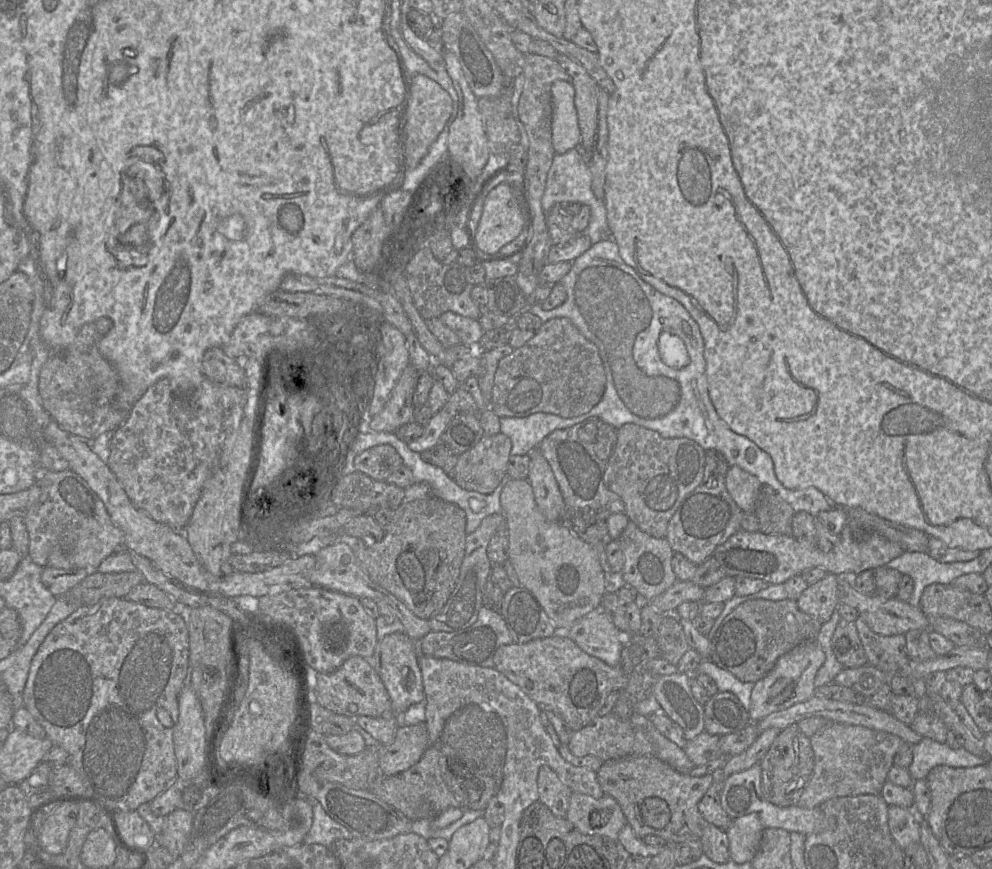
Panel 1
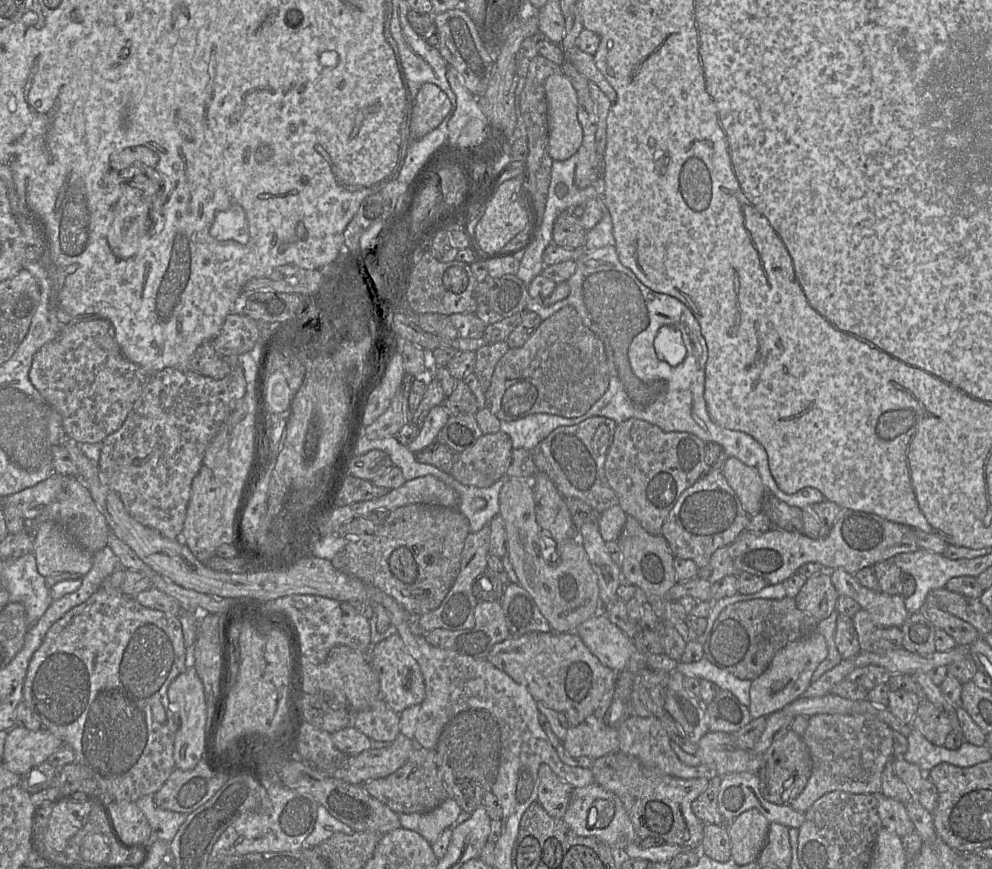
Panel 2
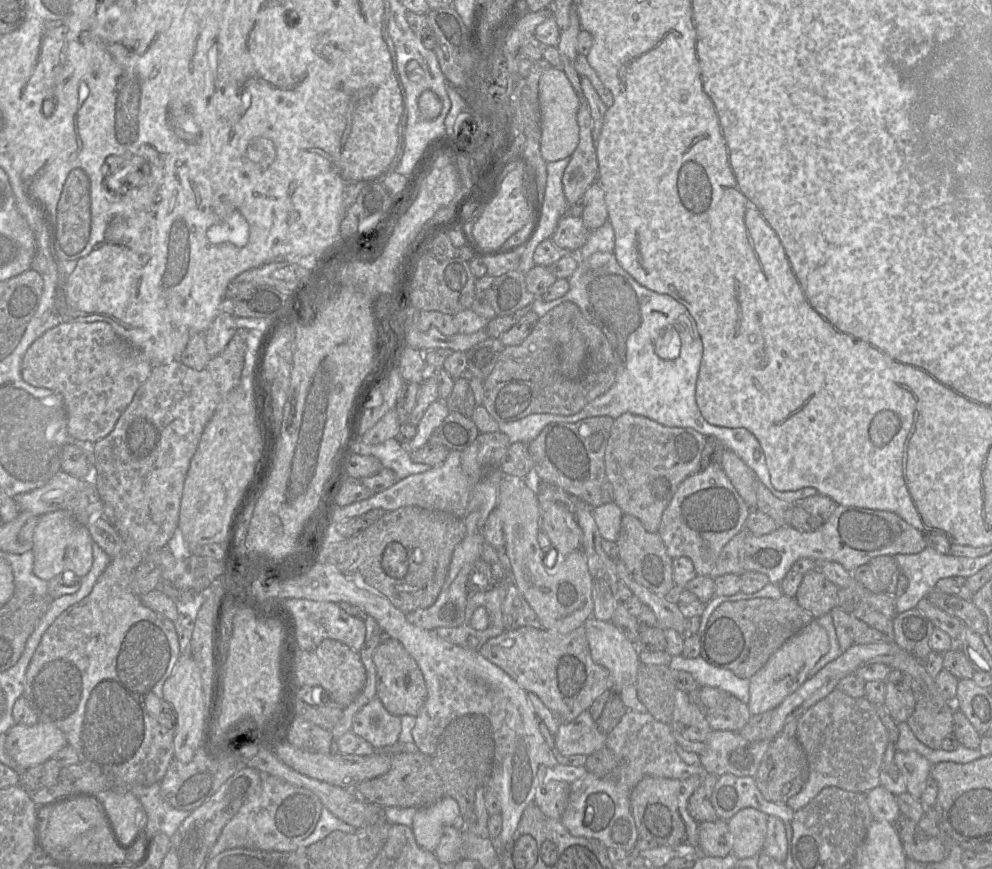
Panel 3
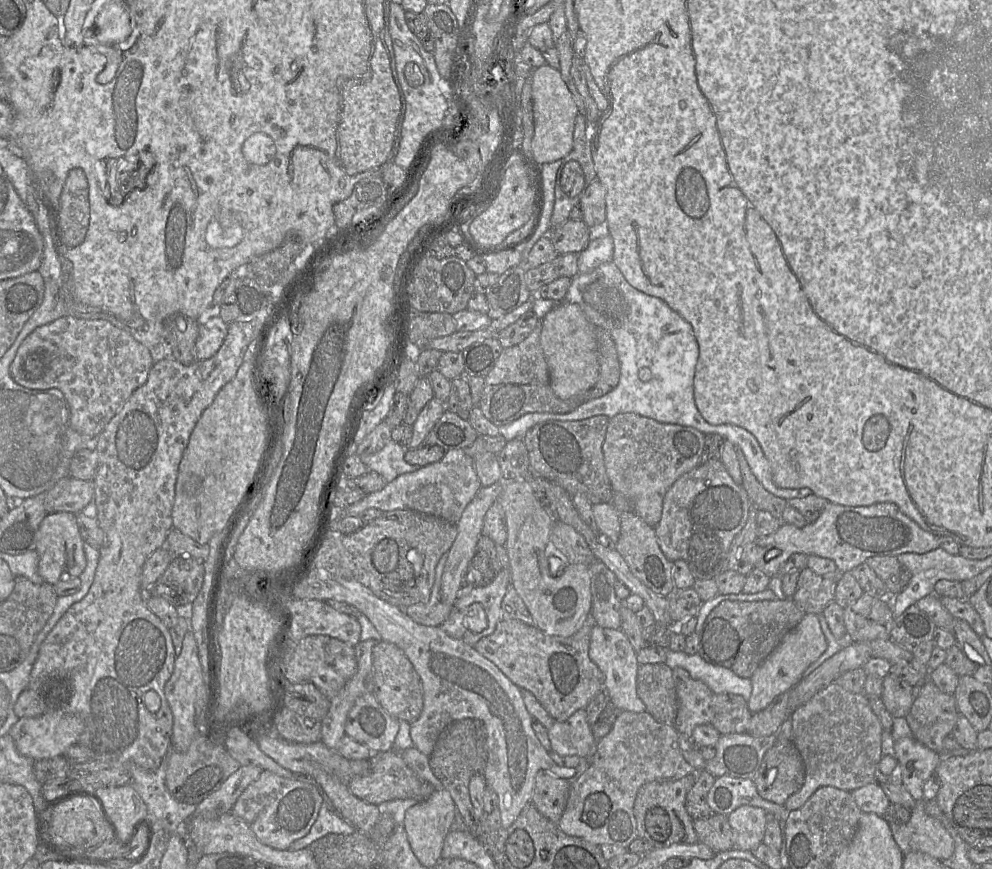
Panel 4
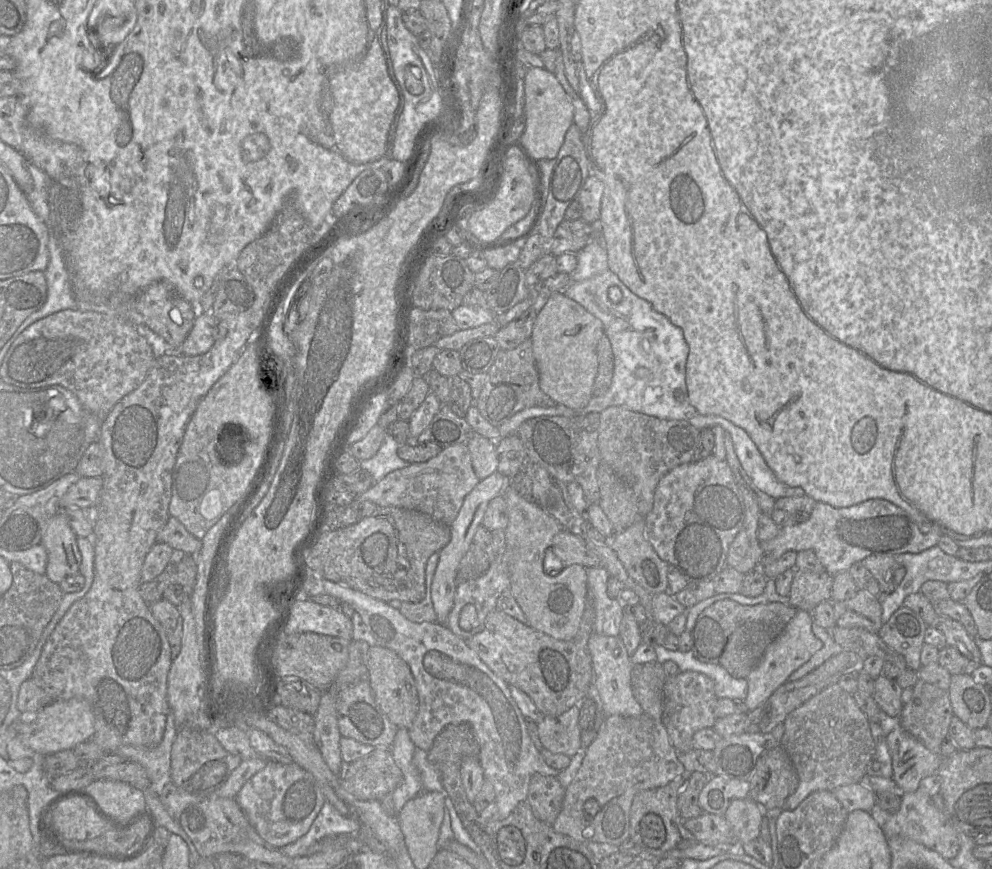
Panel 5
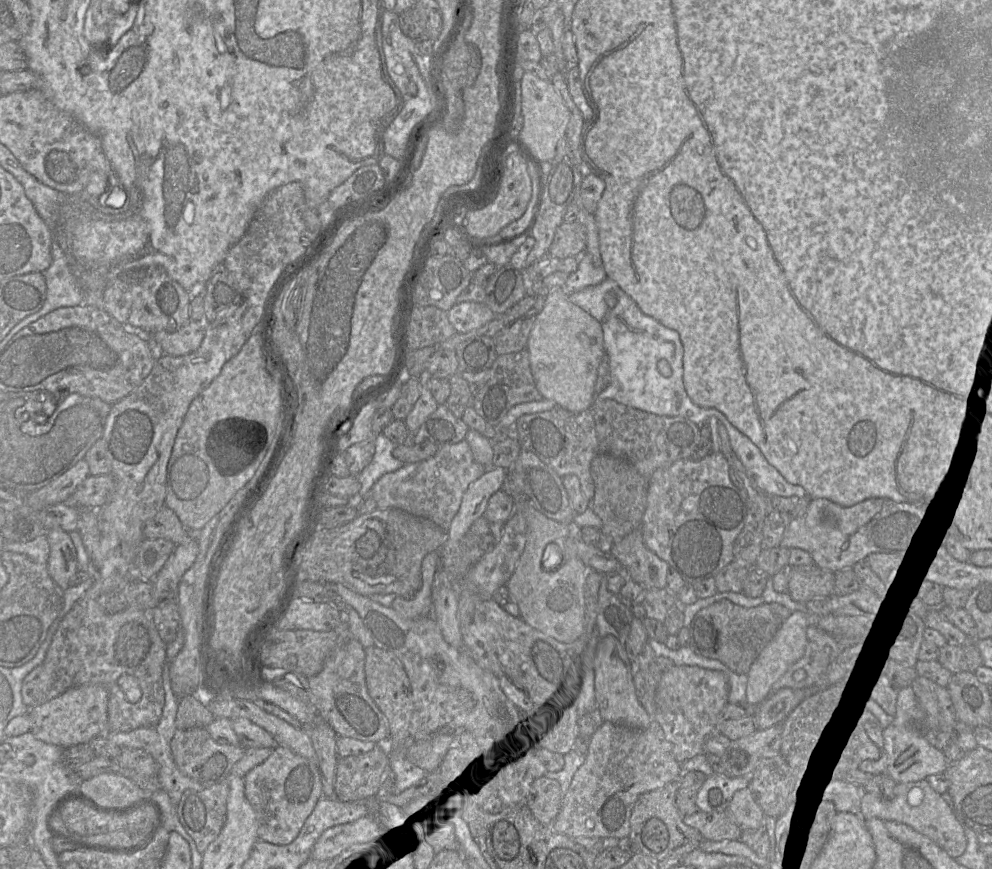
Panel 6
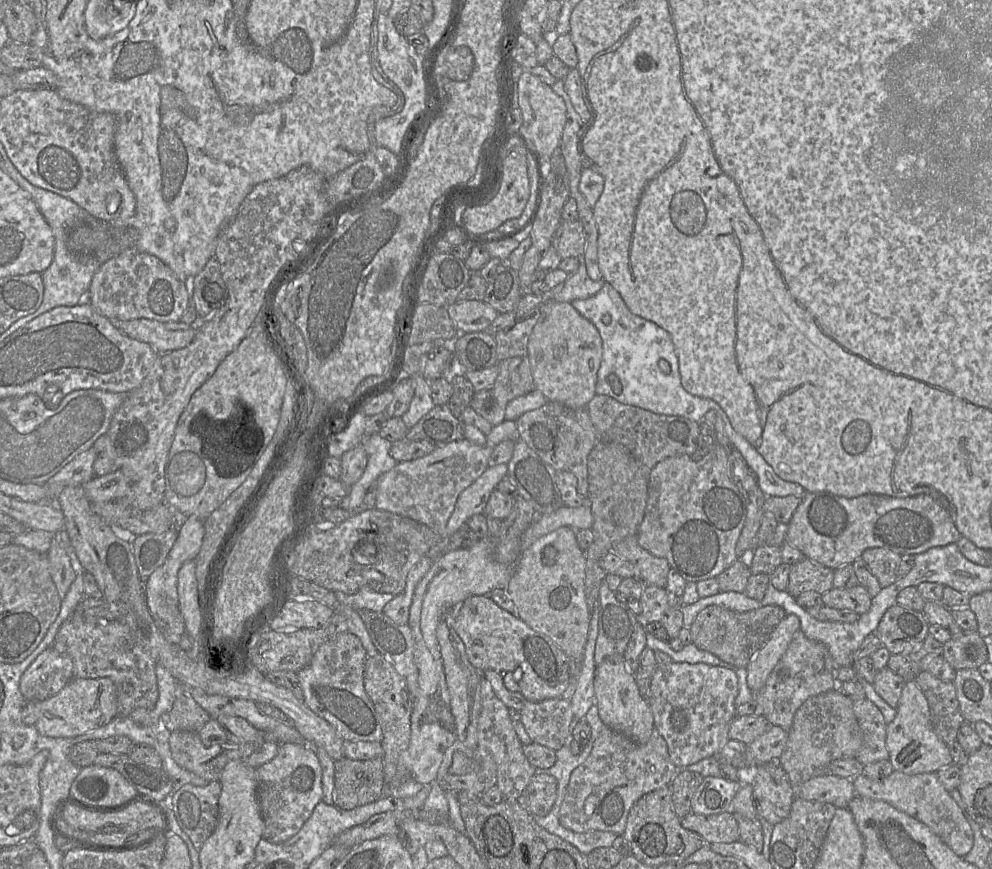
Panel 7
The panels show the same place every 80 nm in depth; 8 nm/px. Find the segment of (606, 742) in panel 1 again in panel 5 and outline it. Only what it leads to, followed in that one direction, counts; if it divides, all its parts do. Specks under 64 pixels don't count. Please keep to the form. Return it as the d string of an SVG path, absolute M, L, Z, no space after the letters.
M580 704L559 716L544 716L537 723L541 747L554 754L572 757L581 749L581 729L578 725Z

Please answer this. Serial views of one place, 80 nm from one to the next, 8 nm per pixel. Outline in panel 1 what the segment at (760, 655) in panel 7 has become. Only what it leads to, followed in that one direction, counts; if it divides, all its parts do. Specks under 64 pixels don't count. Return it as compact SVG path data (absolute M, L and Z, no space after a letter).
M816 640L800 644L782 655L771 671L753 687L749 709L752 722L812 698L816 694L815 676L824 662L825 653Z

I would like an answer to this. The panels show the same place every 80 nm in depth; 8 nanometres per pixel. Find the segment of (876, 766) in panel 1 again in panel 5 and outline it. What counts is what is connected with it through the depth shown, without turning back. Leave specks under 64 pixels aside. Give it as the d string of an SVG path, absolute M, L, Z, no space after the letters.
M838 683L825 687L791 711L783 725L780 745L791 759L798 776L798 786L785 800L784 809L795 809L814 791L832 791L839 786L860 783L867 774L867 766L876 753L870 721L853 696Z

